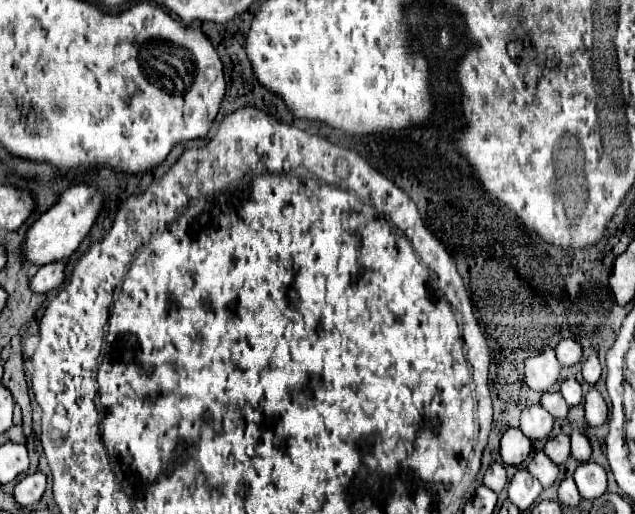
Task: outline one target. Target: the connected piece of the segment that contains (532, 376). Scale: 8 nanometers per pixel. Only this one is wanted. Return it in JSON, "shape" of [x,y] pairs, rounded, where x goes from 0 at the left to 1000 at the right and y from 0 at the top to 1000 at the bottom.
{"shape":[[[857,681],[854,689],[835,693],[825,700],[825,743],[831,755],[844,763],[860,763],[879,739],[882,704],[876,704],[869,681]]]}

